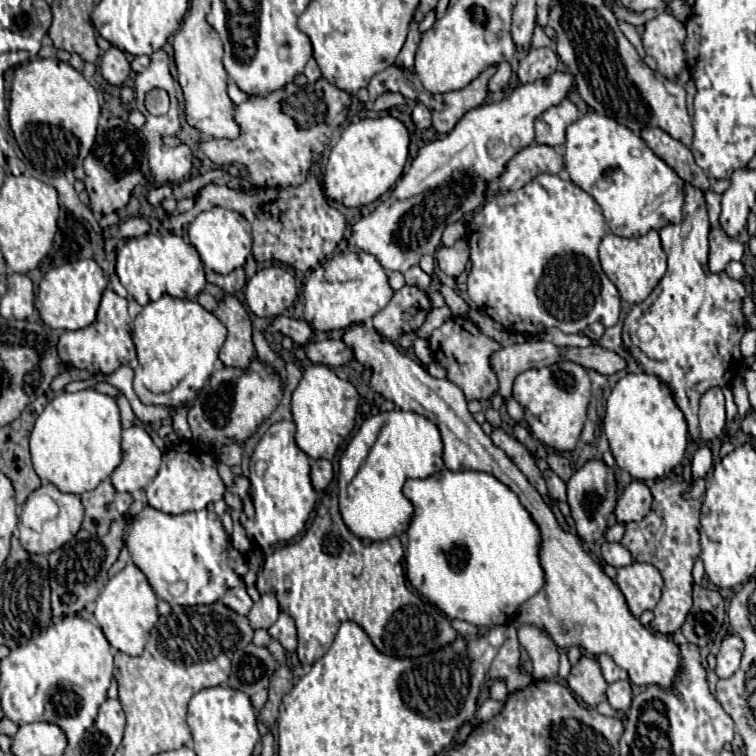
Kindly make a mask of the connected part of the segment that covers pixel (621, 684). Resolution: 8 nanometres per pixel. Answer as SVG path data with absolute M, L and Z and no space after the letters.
M615 681L607 689L607 701L619 713L629 711L631 707L631 683L629 681Z

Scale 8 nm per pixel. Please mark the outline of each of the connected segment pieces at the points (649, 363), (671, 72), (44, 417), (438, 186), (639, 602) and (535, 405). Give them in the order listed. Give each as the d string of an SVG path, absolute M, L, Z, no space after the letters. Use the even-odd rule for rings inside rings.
M685 185L683 221L663 227L659 231L663 249L667 253L667 271L651 295L633 305L623 321L621 343L623 349L641 363L645 373L655 375L665 383L683 411L691 441L699 441L697 409L701 395L711 387L727 387L741 369L739 341L747 331L741 313L741 299L745 287L733 281L727 273L711 273L707 265L709 255L709 219L703 191ZM639 325L651 325L655 335L649 341L637 337Z
M663 11L653 21L645 23L645 53L655 59L659 73L671 81L677 81L679 73L687 69L687 53L683 43L685 27L673 15Z
M93 389L67 393L61 391L37 417L35 427L29 436L29 450L35 473L41 481L53 483L61 493L85 493L93 491L105 477L113 473L113 469L121 463L121 423L119 423L119 407L113 397L97 393Z
M557 71L547 79L539 79L539 81L517 87L509 97L501 99L499 103L485 103L485 105L465 113L465 117L455 125L455 129L451 133L447 133L445 137L439 137L419 149L409 171L395 185L391 197L381 201L381 205L373 213L365 215L359 223L353 225L349 245L375 255L385 269L401 271L401 273L413 265L419 265L419 261L425 253L435 255L435 251L441 245L443 229L447 225L455 223L457 219L461 219L467 211L475 209L479 203L483 203L489 181L505 171L507 161L515 153L519 153L523 147L527 147L535 141L535 131L533 131L535 119L549 107L559 105L565 97L569 97L571 91L575 91L573 75L567 71Z
M631 563L617 573L617 585L627 599L627 605L635 617L647 609L655 609L661 599L663 577L657 567L649 563Z
M559 361L553 363L551 367L523 371L521 375L517 375L513 383L513 399L521 403L531 433L535 435L535 439L557 451L575 449L587 417L589 397L591 381L587 369L571 361Z

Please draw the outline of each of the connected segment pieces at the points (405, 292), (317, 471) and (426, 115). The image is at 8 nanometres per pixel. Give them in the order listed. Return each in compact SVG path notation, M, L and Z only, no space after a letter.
M405 285L393 293L389 305L375 313L373 327L389 341L395 341L401 333L411 333L421 327L427 313L431 311L431 301L419 287Z
M311 459L311 483L315 491L323 491L333 479L333 465L327 459Z
M417 103L413 109L413 121L419 129L427 129L431 125L431 111L423 103Z

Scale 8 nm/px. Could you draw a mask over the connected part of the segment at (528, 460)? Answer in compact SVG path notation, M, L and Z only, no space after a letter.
M501 427L493 429L491 439L493 439L493 443L495 443L497 447L501 447L501 449L507 453L507 457L521 469L521 473L529 479L529 483L535 485L535 489L537 489L537 491L543 495L543 499L551 505L553 501L551 501L551 497L547 495L547 487L545 487L543 473L537 469L533 455L531 455L531 453L529 453L529 451L515 439L515 437L507 435Z

